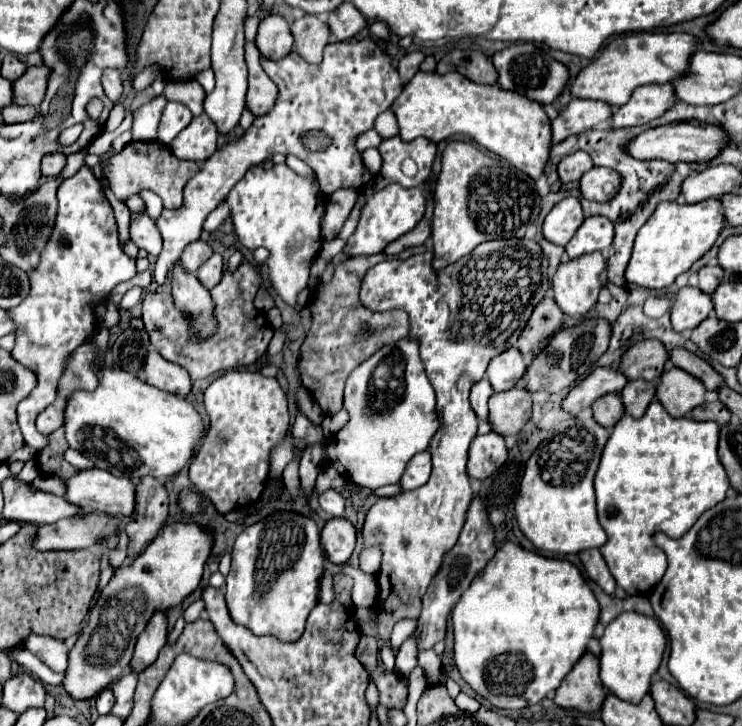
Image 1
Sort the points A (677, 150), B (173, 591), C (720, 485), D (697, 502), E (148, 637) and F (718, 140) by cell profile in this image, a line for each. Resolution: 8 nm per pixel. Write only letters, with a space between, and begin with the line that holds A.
A F
B
C D
E

